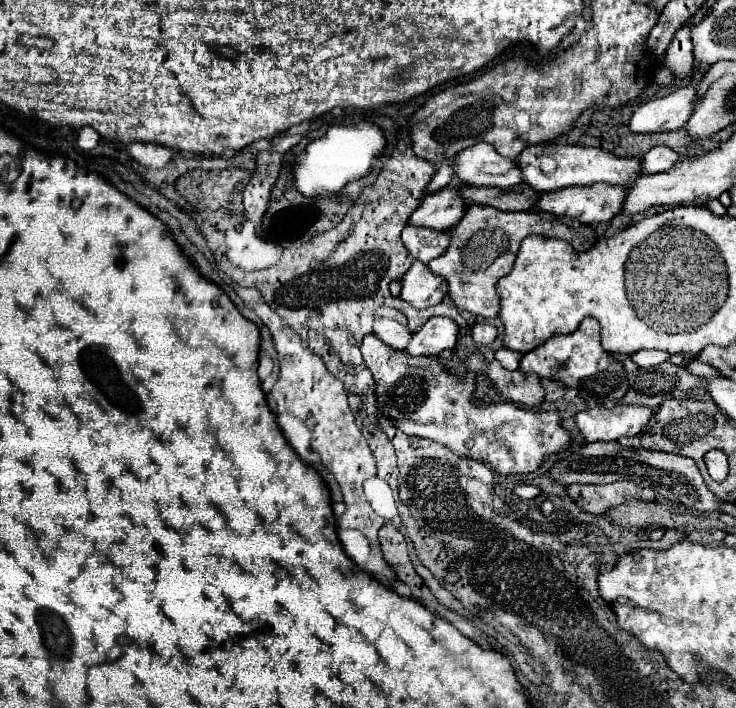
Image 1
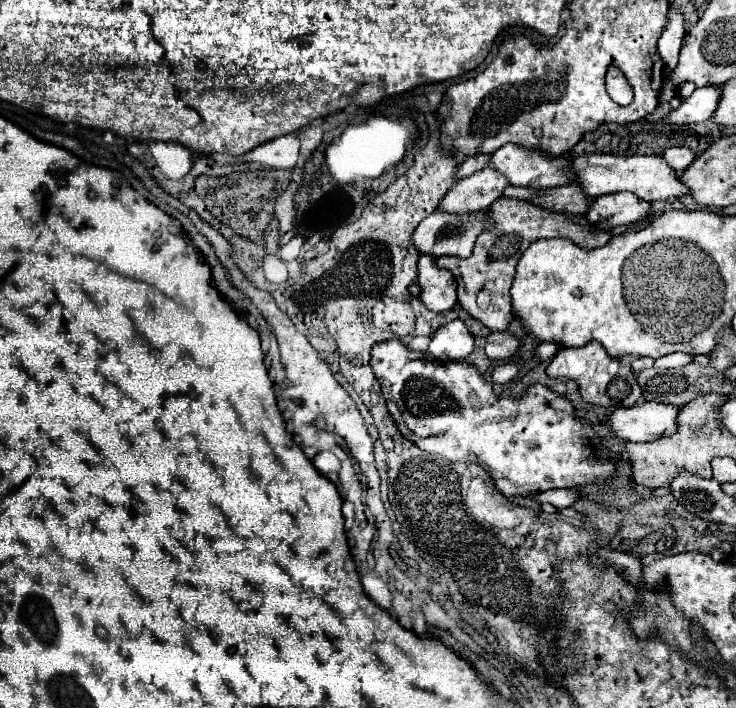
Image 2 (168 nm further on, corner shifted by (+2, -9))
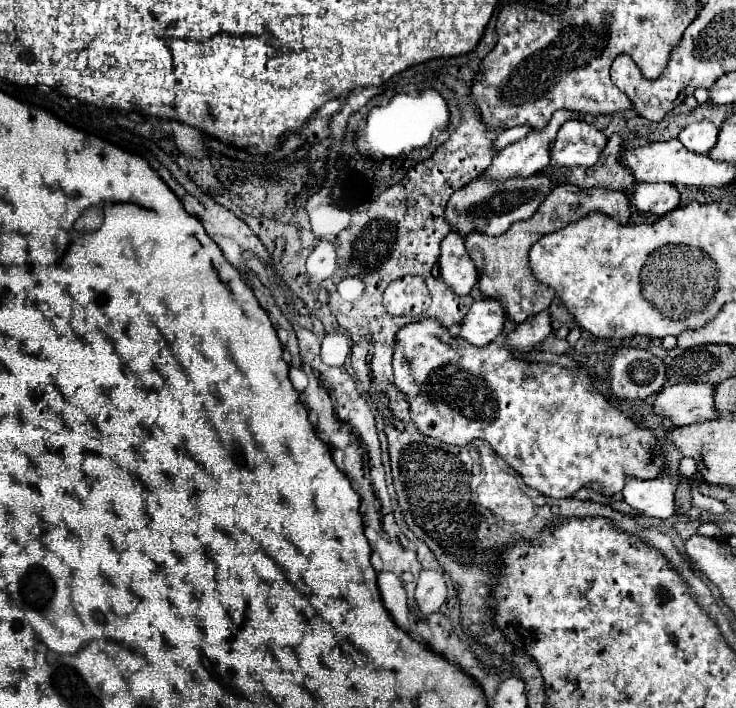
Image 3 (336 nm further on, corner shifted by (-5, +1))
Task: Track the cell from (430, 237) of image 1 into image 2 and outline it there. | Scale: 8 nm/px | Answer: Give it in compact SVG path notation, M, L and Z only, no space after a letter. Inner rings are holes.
M433 212L411 234L413 246L419 254L437 256L461 256L469 258L475 246L475 238L483 232L487 222L485 212L471 216L453 216L445 212Z

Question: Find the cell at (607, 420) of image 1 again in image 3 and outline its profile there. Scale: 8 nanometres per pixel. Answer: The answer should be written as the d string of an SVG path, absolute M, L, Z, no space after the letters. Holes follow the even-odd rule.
M680 382L674 386L664 386L654 400L654 412L668 416L676 426L720 418L714 406L714 390L716 384L706 382Z

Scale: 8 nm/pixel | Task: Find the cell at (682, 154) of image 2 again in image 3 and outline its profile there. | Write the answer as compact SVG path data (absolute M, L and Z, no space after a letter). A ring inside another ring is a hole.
M702 120L702 122L696 122L696 124L690 124L686 126L678 140L688 148L688 150L694 150L698 154L706 154L714 148L716 144L716 136L718 136L718 128L708 122L708 120Z

